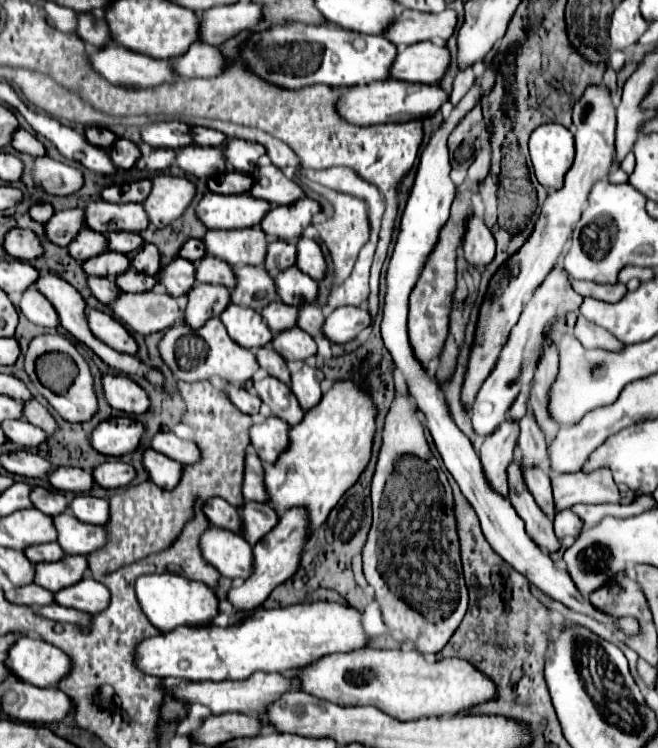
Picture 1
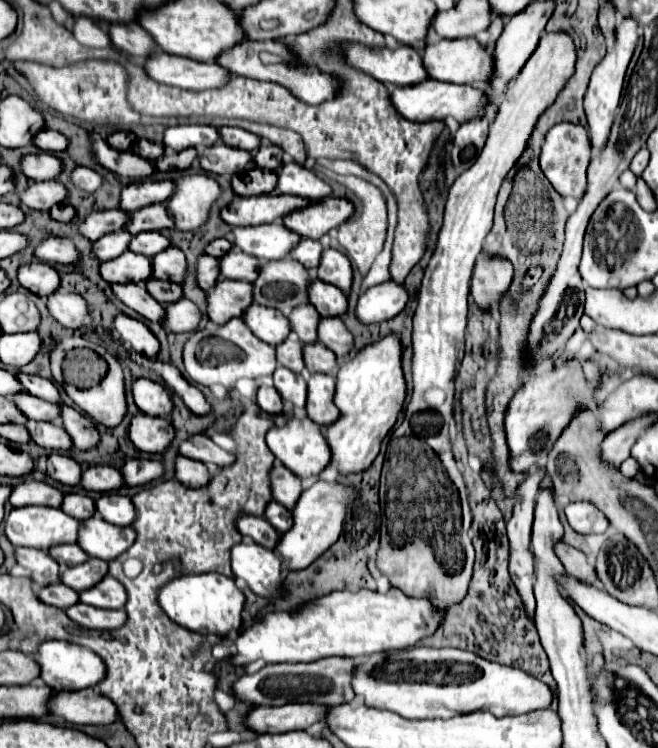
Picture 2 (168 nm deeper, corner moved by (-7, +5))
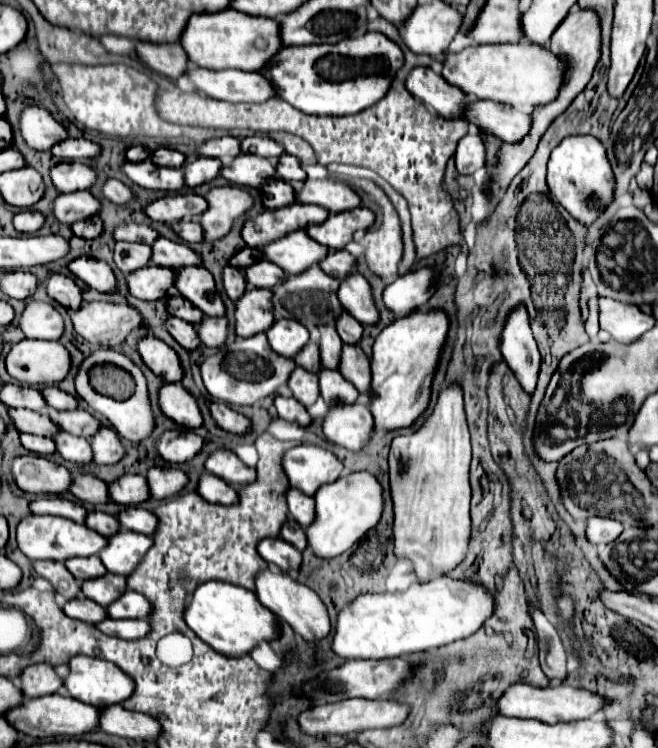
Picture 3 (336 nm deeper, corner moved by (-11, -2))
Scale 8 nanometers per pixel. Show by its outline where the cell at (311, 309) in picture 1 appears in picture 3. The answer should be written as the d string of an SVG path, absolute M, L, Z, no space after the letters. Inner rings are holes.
M344 345L342 359L340 359L340 373L348 377L348 381L360 391L360 395L364 395L366 399L372 399L370 361L366 359L360 345Z

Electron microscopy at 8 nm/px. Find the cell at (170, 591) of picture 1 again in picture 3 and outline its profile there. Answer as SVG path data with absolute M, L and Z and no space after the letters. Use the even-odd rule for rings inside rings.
M208 581L200 585L190 597L184 613L188 627L214 651L226 657L242 657L256 649L262 641L278 639L280 625L278 619L274 623L274 617L276 615L258 601L254 591L224 581Z

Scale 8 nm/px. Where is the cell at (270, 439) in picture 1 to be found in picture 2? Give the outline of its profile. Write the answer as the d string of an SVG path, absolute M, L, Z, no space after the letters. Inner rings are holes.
M308 416L306 418L290 418L284 426L274 426L266 434L266 444L272 450L272 454L296 476L308 478L308 476L318 476L330 462L328 454L328 444L324 442L324 436L320 434L320 426L312 422Z

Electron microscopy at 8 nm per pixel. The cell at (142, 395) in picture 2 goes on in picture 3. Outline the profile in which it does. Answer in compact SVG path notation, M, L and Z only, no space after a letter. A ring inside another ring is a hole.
M166 383L160 389L160 407L174 423L182 427L196 429L202 425L202 413L196 397L180 383Z

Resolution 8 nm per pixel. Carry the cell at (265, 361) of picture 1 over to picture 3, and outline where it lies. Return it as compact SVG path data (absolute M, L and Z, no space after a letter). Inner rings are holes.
M310 341L310 343L300 351L300 355L296 355L294 361L296 361L300 367L306 367L306 369L312 371L312 373L320 373L322 363L320 363L320 347L318 347L318 343Z

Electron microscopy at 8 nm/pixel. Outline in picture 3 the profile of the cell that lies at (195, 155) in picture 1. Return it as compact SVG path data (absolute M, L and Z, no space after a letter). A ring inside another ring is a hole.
M248 153L238 155L228 167L222 169L224 179L242 187L262 187L274 175L276 175L276 167L272 161Z

